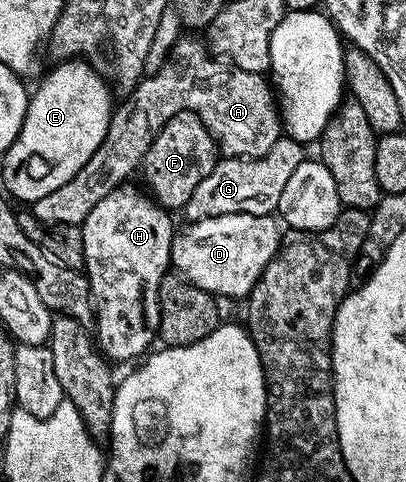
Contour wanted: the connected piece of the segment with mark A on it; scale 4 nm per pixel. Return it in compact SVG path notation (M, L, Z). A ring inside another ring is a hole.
M179 38L168 61L159 70L146 74L126 99L129 100L122 107L120 104L114 110L107 137L91 153L91 161L67 185L31 204L36 219L55 225L80 225L107 193L122 186L128 180L125 178L144 164L147 149L151 149L155 137L175 113L194 111L209 126L220 150L229 157L263 157L283 135L279 103L270 80L212 54L202 40L200 43L197 39Z

